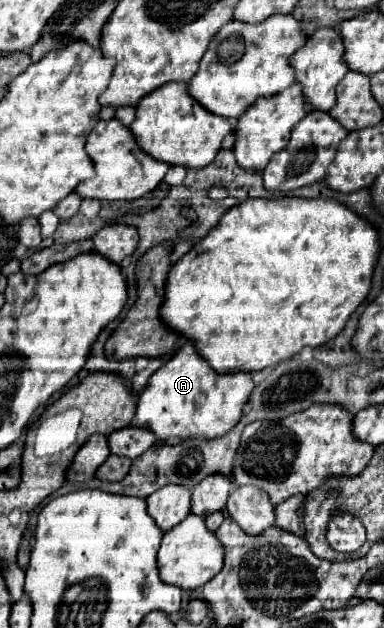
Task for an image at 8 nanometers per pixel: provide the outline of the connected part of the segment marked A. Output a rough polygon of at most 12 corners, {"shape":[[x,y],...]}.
{"shape":[[186,341],[128,427],[160,443],[214,439],[242,417],[252,375],[218,375]]}

